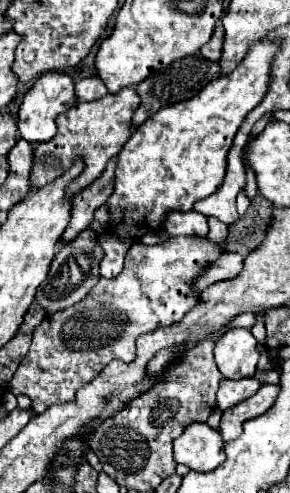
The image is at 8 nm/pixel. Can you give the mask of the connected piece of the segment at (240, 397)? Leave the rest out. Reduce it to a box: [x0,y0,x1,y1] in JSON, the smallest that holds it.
[218,377,260,413]

